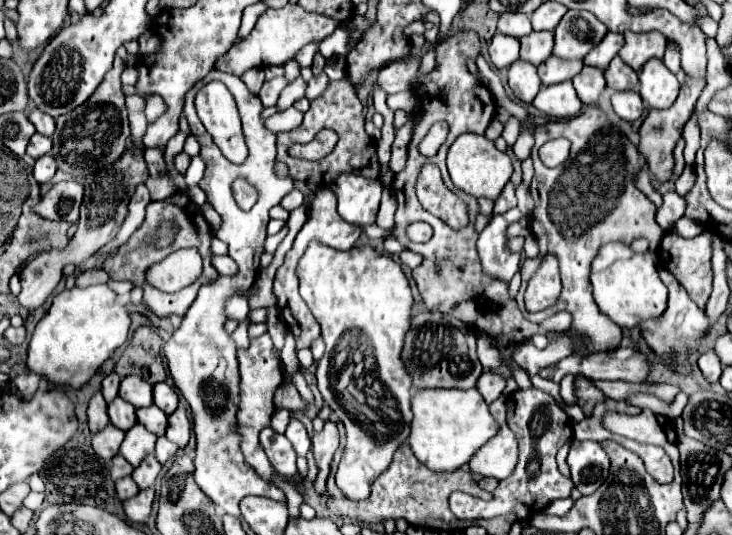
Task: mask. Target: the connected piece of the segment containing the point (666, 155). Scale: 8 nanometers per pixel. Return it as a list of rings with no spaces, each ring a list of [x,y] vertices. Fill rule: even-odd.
[[[687,76],[675,104],[667,110],[649,110],[643,126],[639,128],[639,136],[641,136],[639,150],[647,158],[649,172],[653,176],[657,176],[659,180],[671,180],[673,178],[673,174],[671,174],[671,170],[673,170],[673,148],[675,148],[675,142],[681,138],[681,130],[683,130],[685,122],[691,118],[691,114],[695,110],[695,102],[697,102],[703,86],[705,86],[705,80],[699,82],[699,80],[693,80]]]

